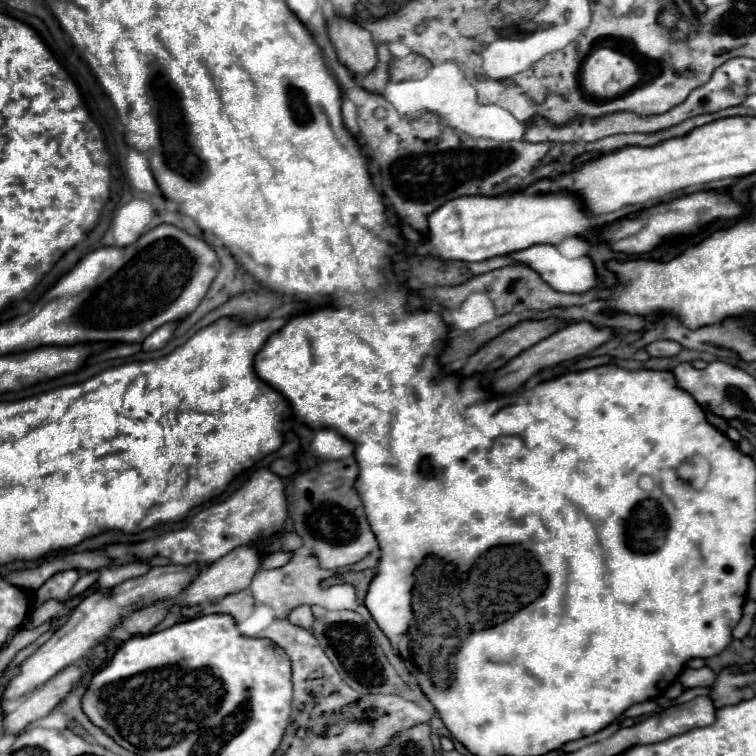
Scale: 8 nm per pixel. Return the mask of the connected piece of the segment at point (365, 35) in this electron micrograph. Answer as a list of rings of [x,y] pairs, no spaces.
[[[334,16],[328,22],[328,36],[338,60],[354,74],[368,72],[376,66],[376,46],[366,28],[360,28],[352,20]]]

